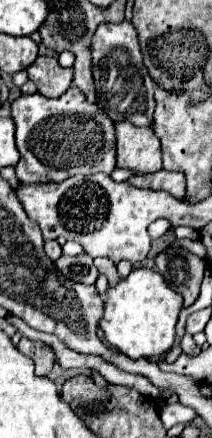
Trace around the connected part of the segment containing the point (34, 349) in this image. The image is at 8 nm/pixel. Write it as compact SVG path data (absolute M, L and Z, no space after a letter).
M22 338L18 342L18 348L22 354L30 356L36 364L36 376L48 376L48 372L54 366L54 350L42 342L34 342L28 338Z

